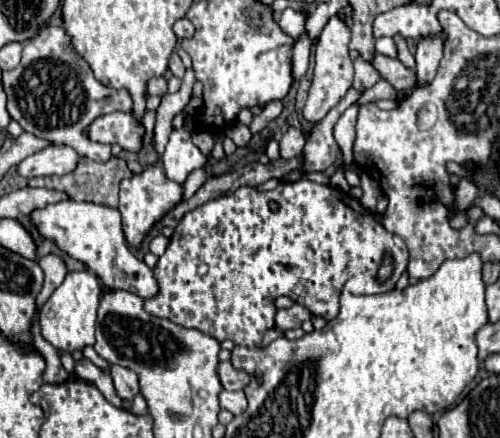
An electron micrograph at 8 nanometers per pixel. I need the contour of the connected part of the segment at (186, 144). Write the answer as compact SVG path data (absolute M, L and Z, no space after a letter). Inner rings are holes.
M186 119L182 127L172 129L166 151L162 155L162 163L166 169L166 175L172 181L186 181L186 177L194 171L206 165L206 157L200 153L200 149L192 143L192 121Z

